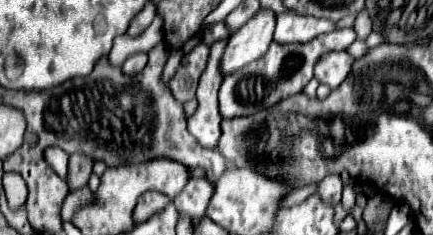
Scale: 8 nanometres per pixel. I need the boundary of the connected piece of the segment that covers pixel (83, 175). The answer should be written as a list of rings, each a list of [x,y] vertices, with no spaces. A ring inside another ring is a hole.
[[[73,154],[69,158],[69,174],[67,174],[69,188],[71,190],[77,190],[77,188],[87,186],[89,176],[91,176],[91,170],[93,170],[93,160],[89,156]]]

